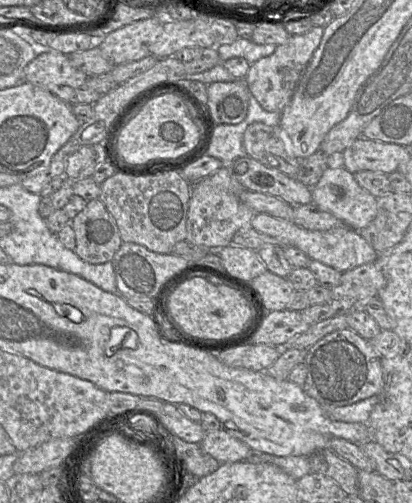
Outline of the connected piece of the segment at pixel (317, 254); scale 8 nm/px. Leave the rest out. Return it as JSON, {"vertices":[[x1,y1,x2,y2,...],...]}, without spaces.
{"vertices":[[264,213,255,214,251,227,260,233,277,238,288,246,295,247,306,254,311,260,328,265,340,273,354,269,364,264,374,263,379,254,366,242,366,240,349,226,332,229,329,231,310,231,287,221,272,217]]}

